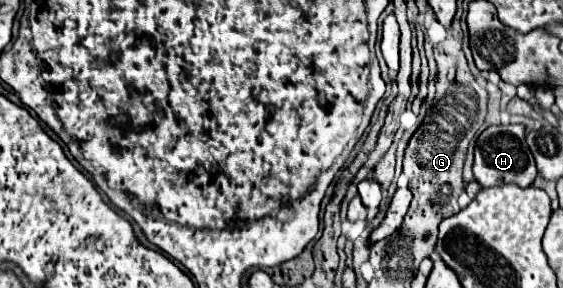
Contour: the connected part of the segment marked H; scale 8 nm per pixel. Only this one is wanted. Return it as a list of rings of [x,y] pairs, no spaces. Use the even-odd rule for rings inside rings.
[[[497,124],[481,132],[481,136],[477,138],[477,146],[475,146],[473,176],[483,188],[495,186],[499,182],[513,182],[521,188],[533,184],[537,176],[537,168],[535,168],[533,154],[529,152],[529,146],[525,142],[525,136],[527,132],[523,124],[507,124],[507,126]]]

